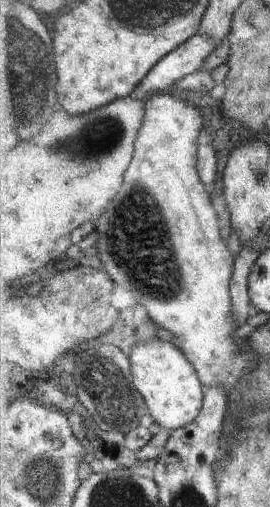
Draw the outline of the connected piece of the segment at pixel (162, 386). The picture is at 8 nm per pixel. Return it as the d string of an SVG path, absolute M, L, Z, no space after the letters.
M161 338L152 344L136 345L131 362L135 386L147 400L151 416L157 423L175 431L198 420L206 402L205 384L178 344Z

